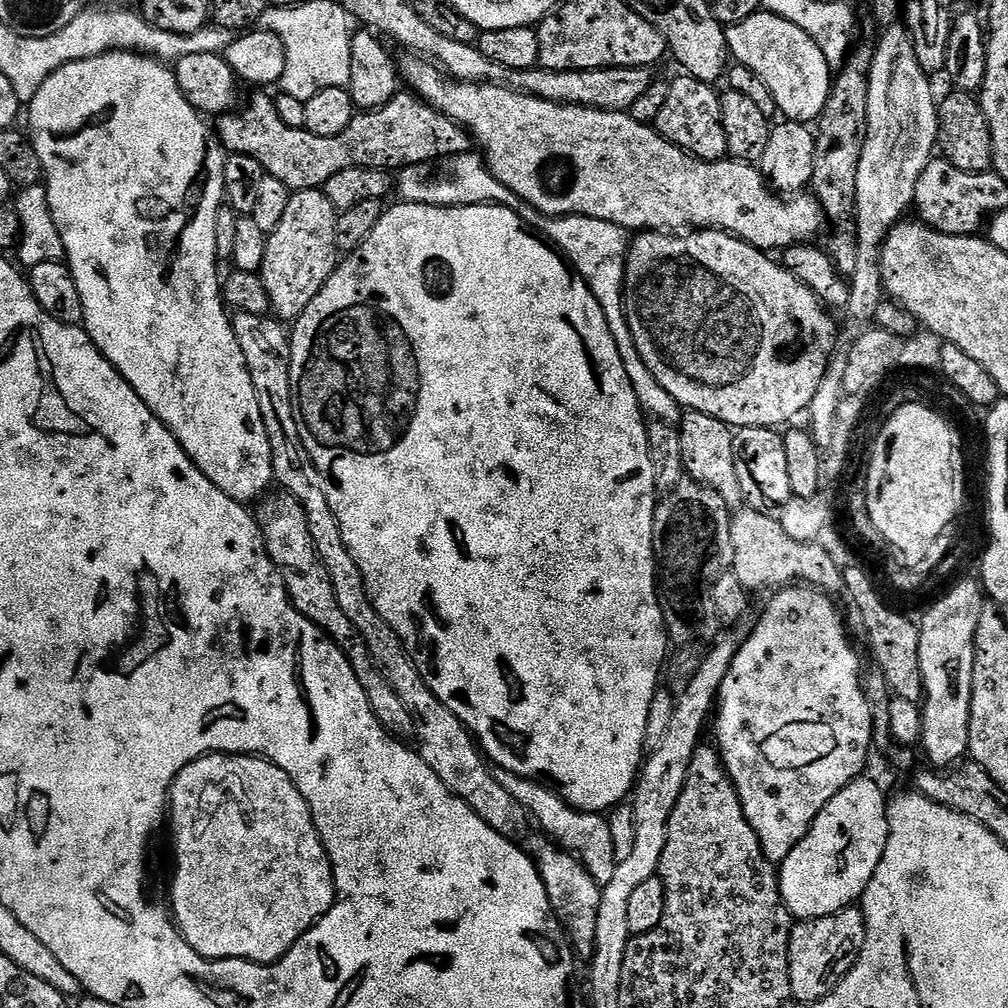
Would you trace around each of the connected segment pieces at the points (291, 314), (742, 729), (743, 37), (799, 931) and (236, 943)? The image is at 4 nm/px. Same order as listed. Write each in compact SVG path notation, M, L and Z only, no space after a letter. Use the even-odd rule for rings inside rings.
M318 188L293 192L286 215L278 222L278 230L267 233L266 258L259 276L270 294L272 312L281 321L294 322L314 302L330 277L338 272L338 253L334 246L334 222L337 210Z
M789 586L779 589L773 596L776 597L765 606L760 621L752 628L752 633L743 637L738 654L720 687L718 703L714 709L714 724L716 720L714 744L724 762L725 770L728 771L728 777L731 778L732 784L736 788L742 810L754 830L766 858L773 866L778 866L787 858L790 850L794 850L794 846L798 846L798 842L802 842L802 838L810 830L814 818L818 818L822 806L826 806L826 802L830 802L830 798L834 798L834 794L838 794L838 790L845 788L849 782L857 779L863 773L860 771L863 770L864 763L868 760L868 751L871 753L874 745L872 742L872 715L864 693L862 672L860 676L860 656L856 653L855 646L852 645L851 638L853 639L853 637L846 627L845 617L836 609L837 601L811 586Z
M761 10L742 22L727 25L726 31L731 59L737 64L746 66L754 74L758 74L758 78L762 78L762 82L766 82L766 90L770 90L770 94L774 94L774 102L779 115L785 121L805 126L819 121L832 89L834 70L826 62L822 50L818 50L818 42L814 42L814 38L810 38L810 34L806 34L806 30L798 30L798 26L794 26L794 22L786 22L786 18L778 18L774 14Z
M856 906L817 920L793 923L788 943L788 973L793 1001L797 1005L810 1006L830 995L858 962L865 938L864 914Z
M209 754L200 756L186 766L172 783L170 793L170 824L172 820L172 844L176 847L176 869L172 872L172 908L170 915L184 941L207 960L249 960L255 964L274 964L329 912L336 901L336 883L332 863L324 849L322 838L316 829L310 806L298 790L298 786L276 764L263 756L238 756L235 754Z

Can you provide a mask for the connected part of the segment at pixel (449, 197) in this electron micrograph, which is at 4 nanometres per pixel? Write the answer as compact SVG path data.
M465 154L455 157L448 166L448 173L445 176L431 176L428 173L429 169L424 166L399 169L398 179L394 184L395 195L400 195L397 197L405 204L429 204L439 208L461 208L475 204L504 202L509 199L508 187L505 184L499 184L492 177L479 155Z

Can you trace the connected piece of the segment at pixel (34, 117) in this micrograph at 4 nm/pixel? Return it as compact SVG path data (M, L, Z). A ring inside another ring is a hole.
M107 52L105 56L62 66L62 70L50 74L50 78L42 82L38 94L34 94L31 104L27 105L26 120L27 116L27 131L44 167L42 180L48 190L50 214L61 235L66 263L82 298L84 331L96 343L96 349L120 371L122 378L126 378L138 398L142 398L142 402L146 402L146 406L150 406L156 417L171 430L198 470L202 470L202 474L206 474L206 478L210 478L210 482L214 482L222 494L241 502L259 501L274 484L272 447L266 434L266 422L262 418L258 394L254 390L242 346L238 346L232 316L224 302L222 272L216 269L216 222L222 216L220 203L223 205L226 200L226 152L210 124L204 121L207 119L194 106L190 106L178 86L175 71L167 63L139 52Z

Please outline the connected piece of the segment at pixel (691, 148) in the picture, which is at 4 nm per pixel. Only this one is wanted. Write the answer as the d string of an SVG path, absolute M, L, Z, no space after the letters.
M680 74L676 81L673 79L668 89L670 95L666 97L654 125L662 139L669 140L697 160L714 162L725 159L728 156L728 147L726 130L722 130L722 110L717 89L687 74Z

